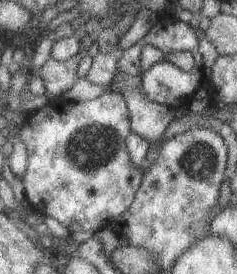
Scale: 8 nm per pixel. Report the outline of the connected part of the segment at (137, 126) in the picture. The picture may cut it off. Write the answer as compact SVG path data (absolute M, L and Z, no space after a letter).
M117 73L109 86L124 98L132 132L148 144L161 144L161 136L174 118L173 110L148 101L141 94L140 80L136 76Z

